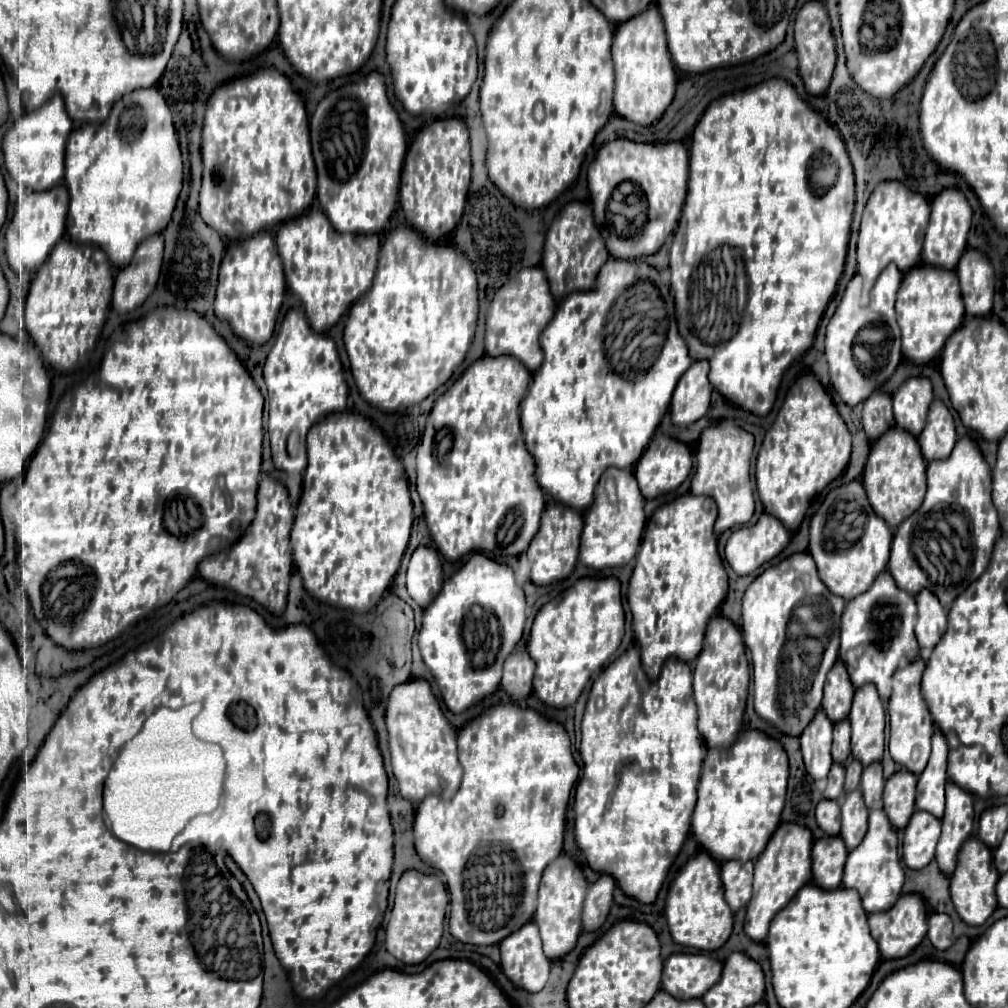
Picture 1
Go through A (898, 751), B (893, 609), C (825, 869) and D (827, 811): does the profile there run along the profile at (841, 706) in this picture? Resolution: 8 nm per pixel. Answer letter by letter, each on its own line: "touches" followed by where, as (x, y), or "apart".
A: apart
B: touches (851, 681)
C: apart
D: apart

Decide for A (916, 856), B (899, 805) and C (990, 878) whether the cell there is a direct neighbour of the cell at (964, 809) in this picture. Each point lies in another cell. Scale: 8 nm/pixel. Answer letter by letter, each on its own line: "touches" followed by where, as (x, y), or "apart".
A: touches (938, 838)
B: apart
C: touches (958, 852)

